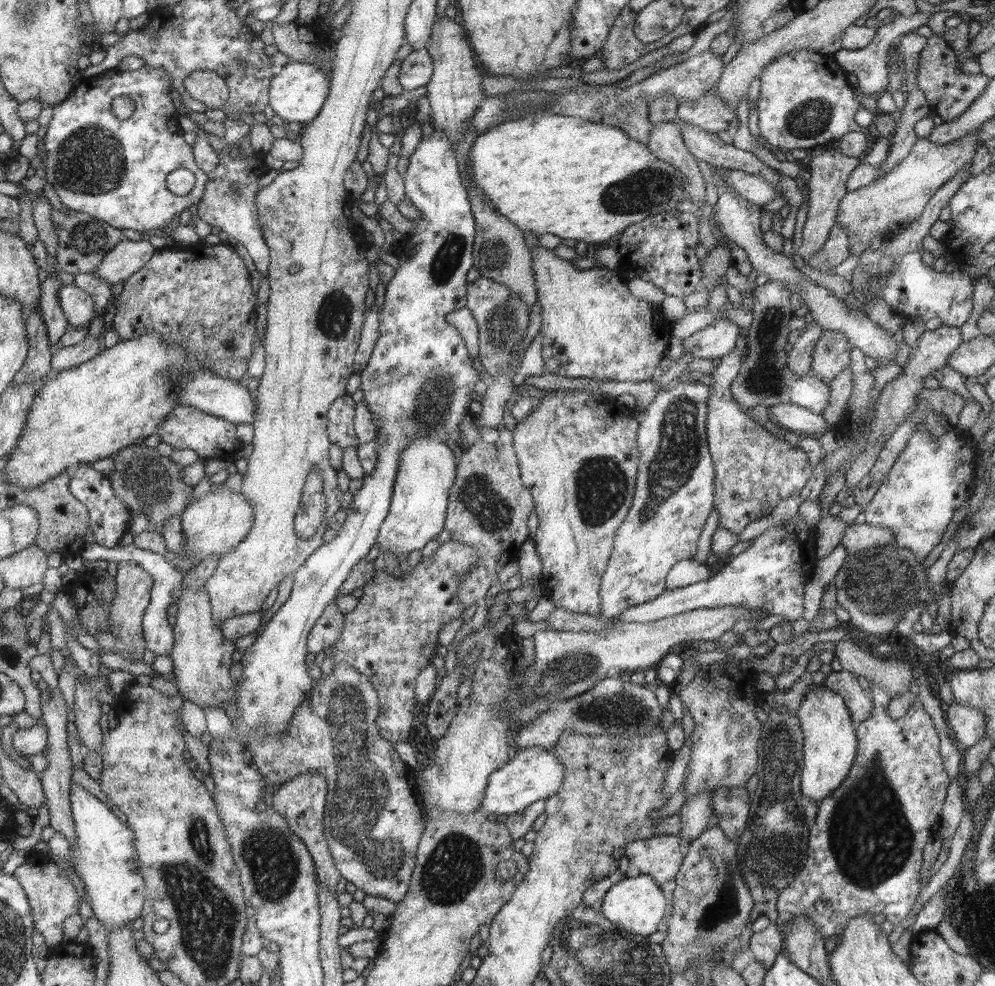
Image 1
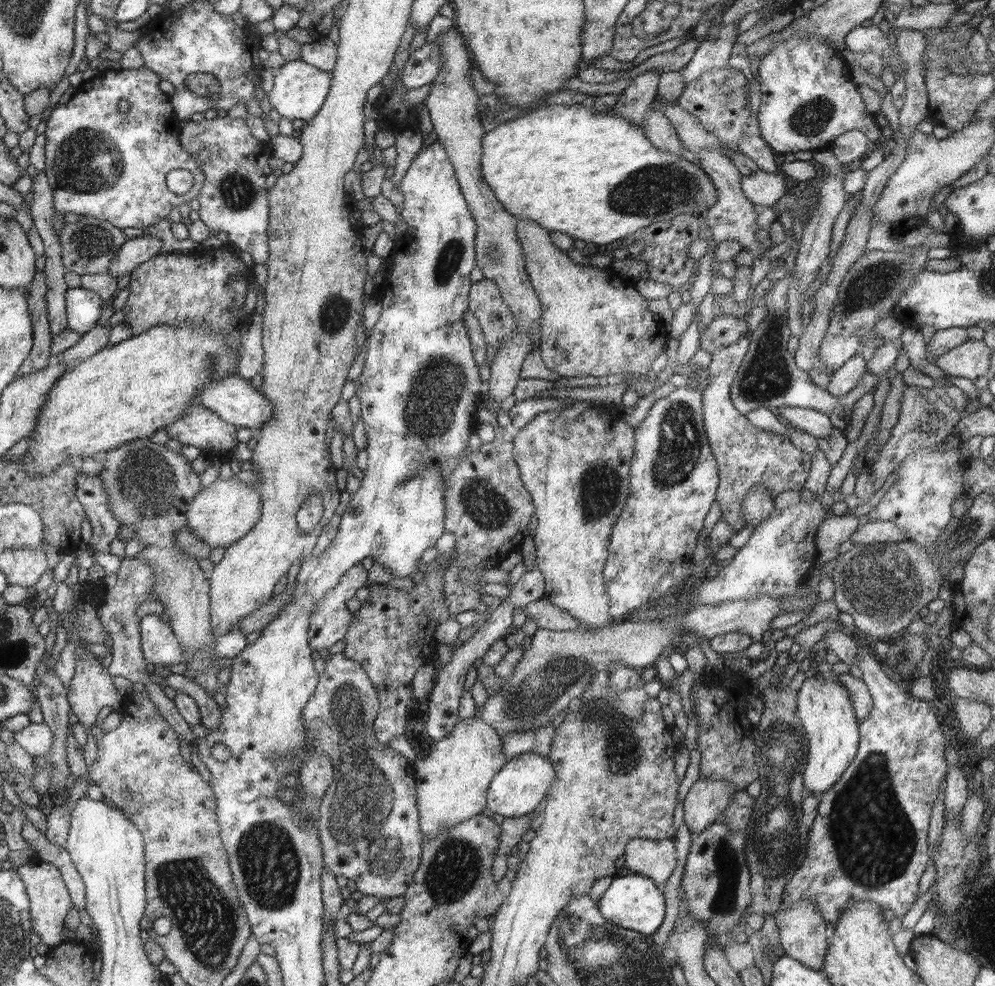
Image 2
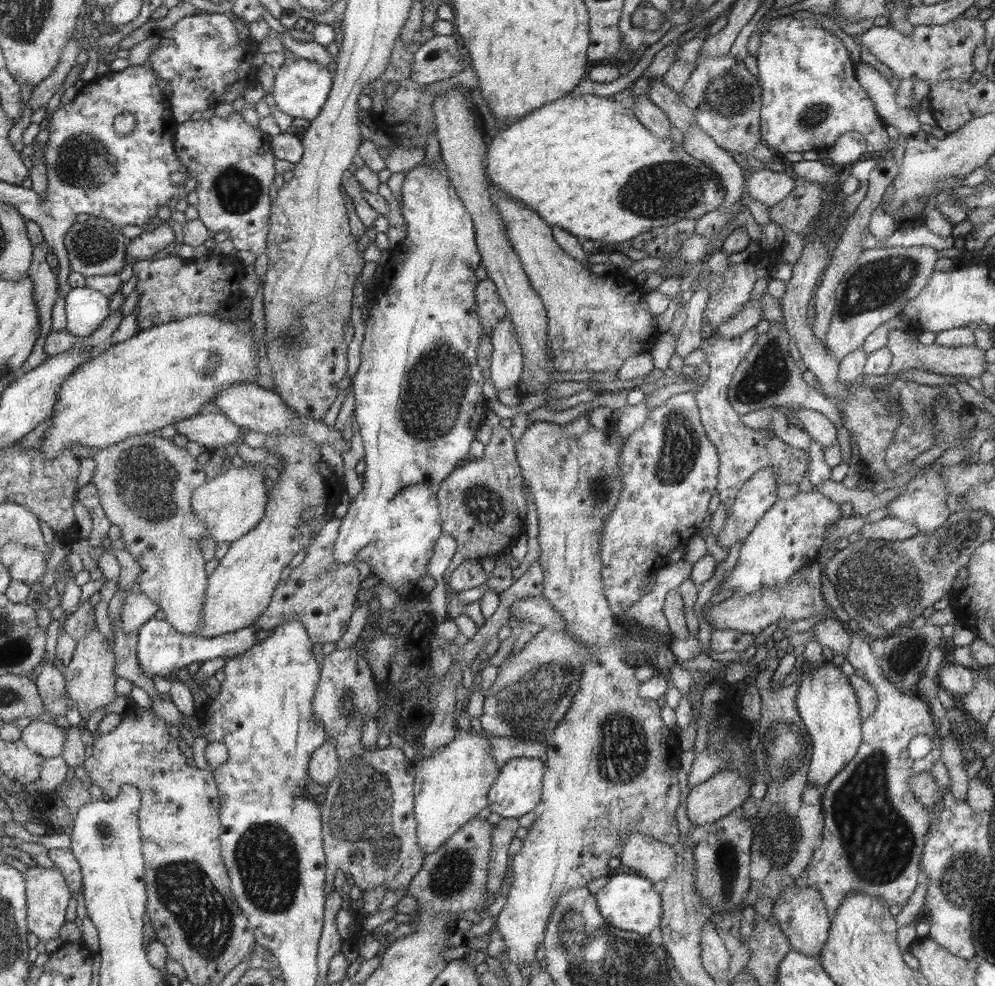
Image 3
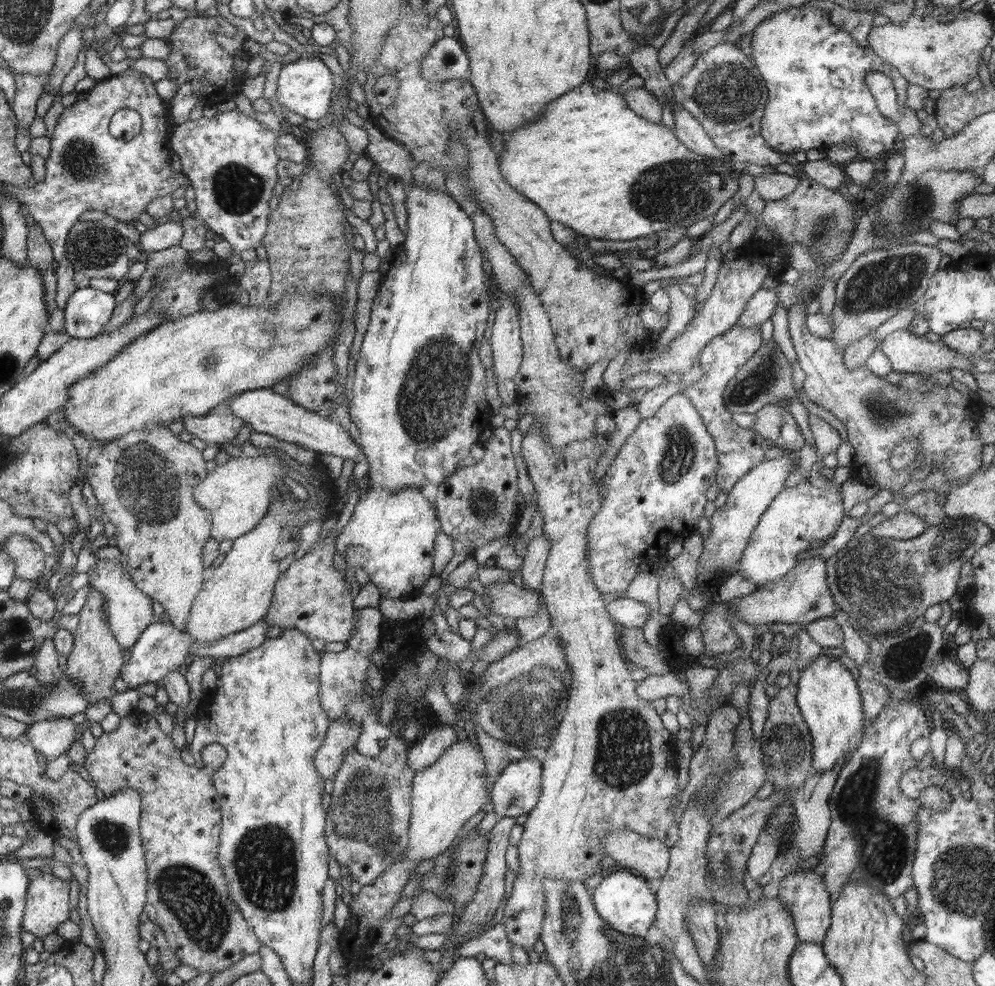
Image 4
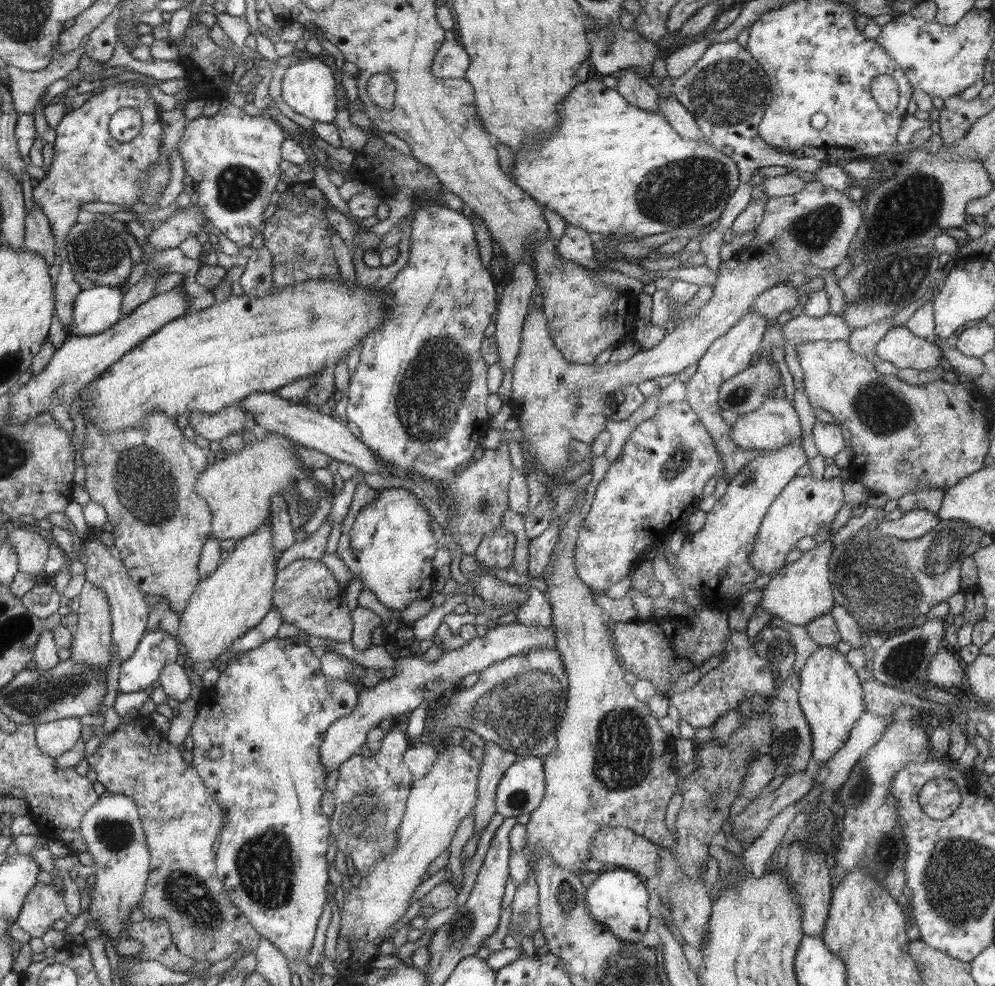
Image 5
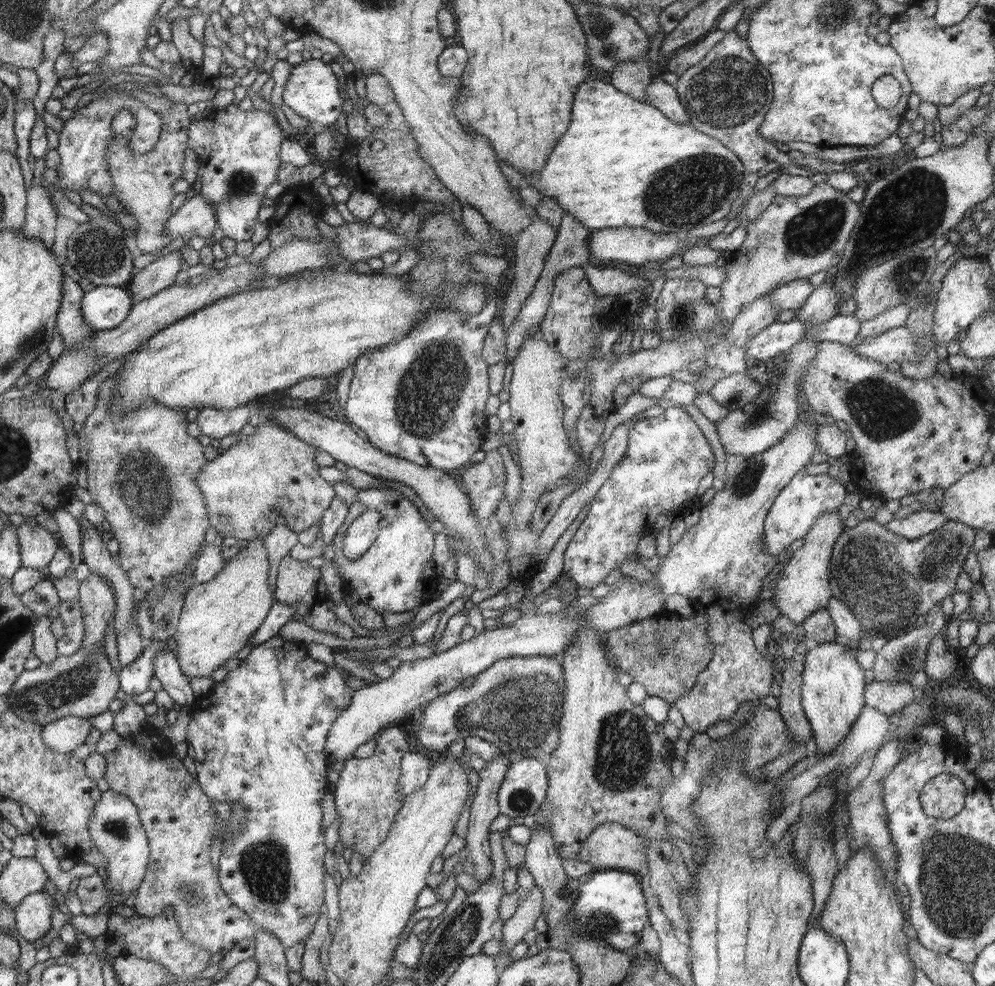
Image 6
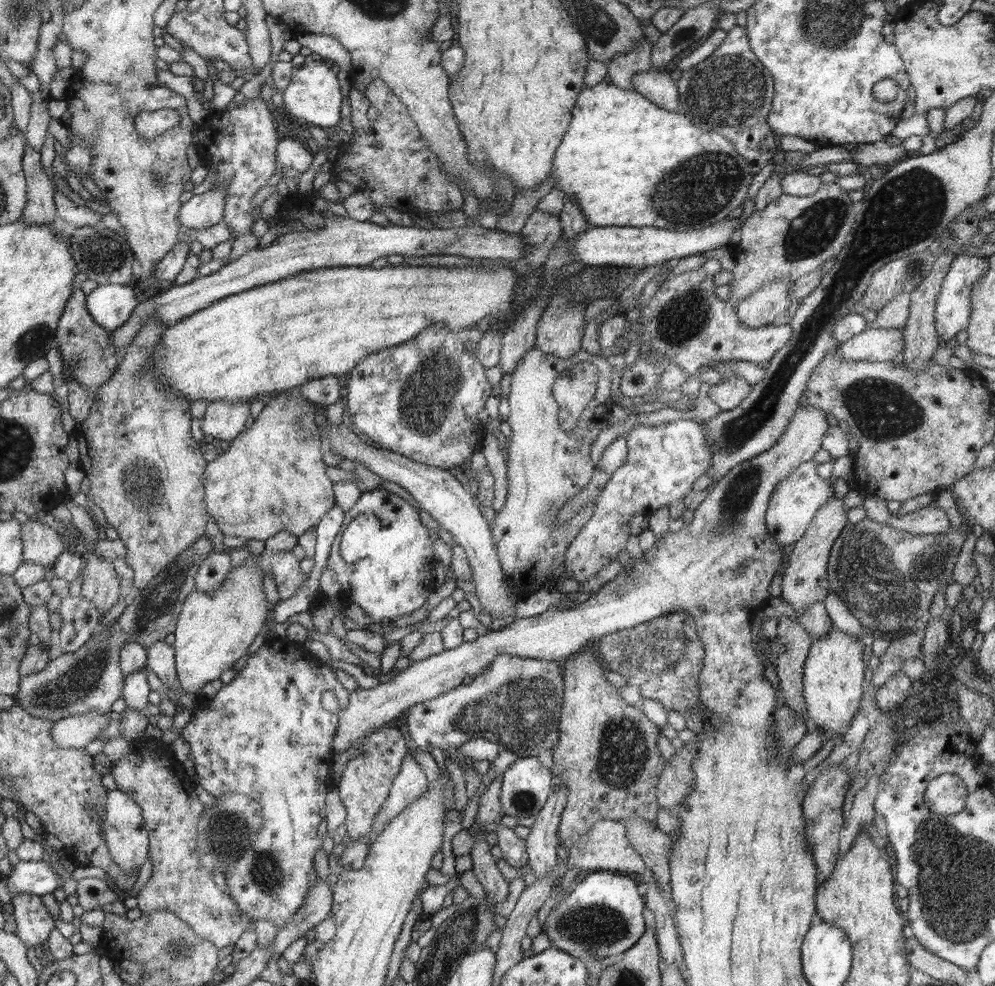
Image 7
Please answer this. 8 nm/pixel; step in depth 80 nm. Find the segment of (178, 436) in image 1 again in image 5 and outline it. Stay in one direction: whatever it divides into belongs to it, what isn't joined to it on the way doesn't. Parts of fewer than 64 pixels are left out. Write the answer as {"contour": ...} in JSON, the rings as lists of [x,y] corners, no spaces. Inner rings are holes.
{"contour":[[[237,404],[224,407],[222,411],[214,414],[194,411],[190,413],[189,424],[194,428],[196,435],[210,441],[220,441],[230,434],[242,432],[244,422],[246,422],[244,411]]]}

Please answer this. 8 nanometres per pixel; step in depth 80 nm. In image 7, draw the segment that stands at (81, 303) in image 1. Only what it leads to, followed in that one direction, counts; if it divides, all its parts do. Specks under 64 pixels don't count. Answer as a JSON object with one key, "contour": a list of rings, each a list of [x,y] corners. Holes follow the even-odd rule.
{"contour":[[[98,285],[87,295],[91,315],[108,331],[120,328],[141,301],[136,285]]]}

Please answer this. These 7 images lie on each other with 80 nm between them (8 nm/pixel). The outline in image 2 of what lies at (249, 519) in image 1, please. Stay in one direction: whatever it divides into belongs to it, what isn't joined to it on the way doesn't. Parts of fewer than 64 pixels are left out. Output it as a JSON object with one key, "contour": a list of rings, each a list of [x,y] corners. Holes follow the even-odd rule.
{"contour":[[[235,478],[216,479],[195,496],[187,510],[187,526],[208,547],[230,548],[236,541],[247,536],[261,517],[261,498],[253,483]]]}

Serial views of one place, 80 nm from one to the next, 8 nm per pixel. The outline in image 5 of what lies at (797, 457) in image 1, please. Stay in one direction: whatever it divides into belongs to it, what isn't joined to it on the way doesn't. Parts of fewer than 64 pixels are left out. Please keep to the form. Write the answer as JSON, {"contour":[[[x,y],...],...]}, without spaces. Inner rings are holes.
{"contour":[[[755,312],[746,313],[738,324],[734,325],[706,350],[704,356],[697,362],[697,371],[685,378],[685,400],[698,413],[699,420],[707,427],[707,431],[715,437],[716,448],[719,448],[720,458],[724,461],[723,475],[728,481],[732,476],[736,476],[736,473],[740,472],[751,460],[764,455],[766,451],[743,449],[735,443],[729,431],[733,424],[721,415],[721,408],[718,404],[719,390],[726,379],[742,372],[756,358],[760,351],[762,337],[767,331],[767,324],[768,318],[762,318]]]}

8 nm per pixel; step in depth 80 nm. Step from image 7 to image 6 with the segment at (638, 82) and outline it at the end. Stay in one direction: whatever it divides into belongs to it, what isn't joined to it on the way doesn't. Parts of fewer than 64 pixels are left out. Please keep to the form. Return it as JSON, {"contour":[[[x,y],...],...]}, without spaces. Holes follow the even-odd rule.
{"contour":[[[660,76],[650,79],[650,85],[646,89],[645,102],[658,108],[670,121],[678,125],[690,125],[686,120],[684,106],[681,104],[674,86],[664,82]]]}

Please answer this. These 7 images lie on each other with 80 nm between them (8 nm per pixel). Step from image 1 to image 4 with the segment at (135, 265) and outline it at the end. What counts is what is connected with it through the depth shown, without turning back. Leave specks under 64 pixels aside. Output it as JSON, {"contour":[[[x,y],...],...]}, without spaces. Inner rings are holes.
{"contour":[[[167,221],[156,225],[140,235],[137,248],[144,253],[160,252],[171,246],[180,244],[183,238],[183,224],[181,221]]]}

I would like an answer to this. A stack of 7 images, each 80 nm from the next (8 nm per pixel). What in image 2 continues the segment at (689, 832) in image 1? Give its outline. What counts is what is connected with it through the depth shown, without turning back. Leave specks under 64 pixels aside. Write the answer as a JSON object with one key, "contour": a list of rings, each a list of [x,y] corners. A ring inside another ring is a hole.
{"contour":[[[698,780],[684,799],[684,823],[691,834],[700,834],[719,818],[737,788],[725,780]]]}

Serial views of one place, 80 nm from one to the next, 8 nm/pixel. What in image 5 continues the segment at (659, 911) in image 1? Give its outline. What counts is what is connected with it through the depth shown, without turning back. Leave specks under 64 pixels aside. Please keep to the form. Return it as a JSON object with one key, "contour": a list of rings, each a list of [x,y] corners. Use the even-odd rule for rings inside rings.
{"contour":[[[606,868],[599,872],[598,879],[586,889],[586,901],[588,910],[606,930],[615,933],[620,940],[637,943],[642,940],[648,922],[648,890],[642,884],[642,880],[635,872],[618,868]]]}

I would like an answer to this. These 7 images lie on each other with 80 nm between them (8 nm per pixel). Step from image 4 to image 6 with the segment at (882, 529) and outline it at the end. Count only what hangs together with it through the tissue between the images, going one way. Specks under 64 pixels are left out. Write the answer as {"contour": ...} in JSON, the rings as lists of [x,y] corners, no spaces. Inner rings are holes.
{"contour":[[[922,510],[912,512],[905,518],[896,517],[894,520],[883,524],[883,527],[900,537],[914,541],[934,532],[934,530],[943,526],[946,520],[947,518],[941,511]]]}

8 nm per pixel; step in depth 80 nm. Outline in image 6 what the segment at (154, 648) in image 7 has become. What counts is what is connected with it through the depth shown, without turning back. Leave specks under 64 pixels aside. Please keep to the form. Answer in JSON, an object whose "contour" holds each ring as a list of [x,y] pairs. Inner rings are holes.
{"contour":[[[159,650],[155,658],[154,676],[162,683],[176,707],[190,706],[196,697],[190,689],[191,682],[182,674],[177,656],[170,650]]]}

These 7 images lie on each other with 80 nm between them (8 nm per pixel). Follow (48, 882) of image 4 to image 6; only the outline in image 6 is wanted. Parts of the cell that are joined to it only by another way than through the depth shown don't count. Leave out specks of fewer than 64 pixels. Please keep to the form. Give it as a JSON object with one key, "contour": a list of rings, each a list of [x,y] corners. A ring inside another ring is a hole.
{"contour":[[[46,890],[29,894],[14,910],[20,936],[33,943],[53,928],[52,916],[60,912],[56,899]]]}

